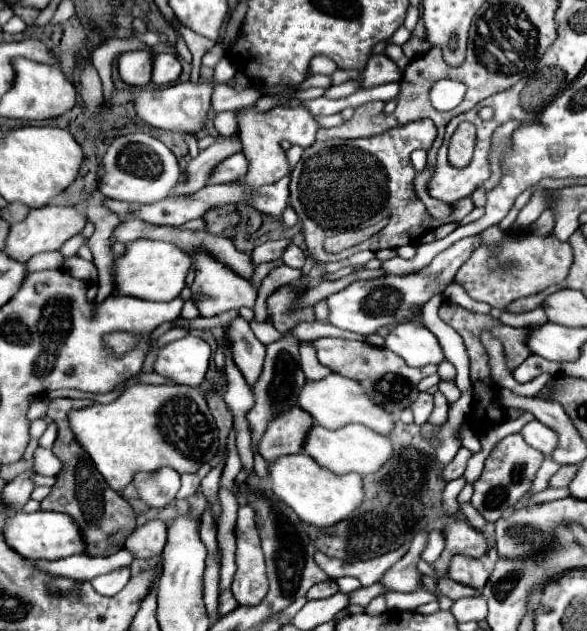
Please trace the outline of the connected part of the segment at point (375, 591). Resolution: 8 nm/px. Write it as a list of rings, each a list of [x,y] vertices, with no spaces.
[[[373,583],[373,585],[369,585],[369,587],[361,587],[361,589],[353,591],[353,593],[351,593],[351,603],[357,603],[357,605],[365,607],[373,597],[383,595],[383,593],[385,593],[385,587],[383,587],[381,583]]]

